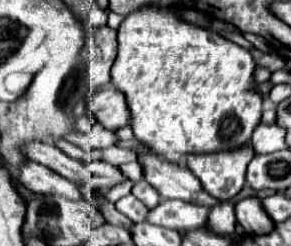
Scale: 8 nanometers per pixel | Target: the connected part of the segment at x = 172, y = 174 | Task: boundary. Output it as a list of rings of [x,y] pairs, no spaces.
[[[138,147],[134,149],[134,153],[142,161],[144,181],[148,181],[162,199],[182,199],[206,207],[214,207],[216,203],[220,203],[218,199],[202,191],[202,185],[186,165],[166,163],[164,159],[150,153],[146,147]]]

